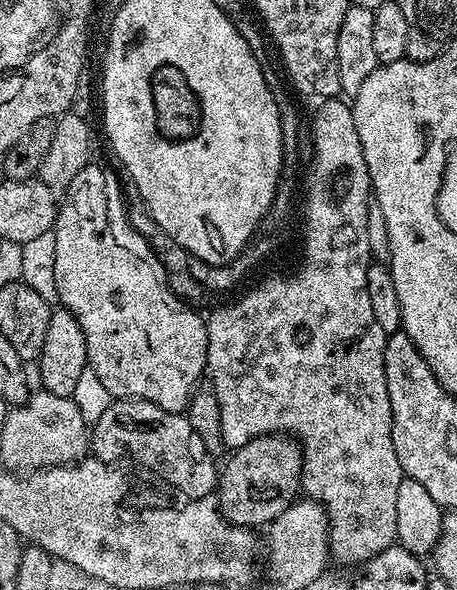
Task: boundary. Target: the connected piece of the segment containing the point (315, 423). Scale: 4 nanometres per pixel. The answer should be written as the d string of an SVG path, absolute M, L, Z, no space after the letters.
M343 98L326 99L319 104L320 107L316 111L316 116L312 119L312 134L310 140L312 143L312 161L307 168L308 171L308 204L302 207L302 242L304 241L304 264L297 271L292 271L289 275L272 275L269 279L261 281L257 287L252 287L237 303L228 303L225 307L220 307L211 316L207 316L208 324L208 365L206 368L207 378L210 380L214 393L218 397L218 405L222 409L222 437L224 438L224 446L228 449L235 449L246 445L250 441L254 441L256 437L263 435L291 435L300 445L300 451L304 454L304 472L300 478L300 490L307 498L313 499L314 502L324 506L324 512L328 514L328 549L333 560L336 559L340 563L353 563L359 565L368 559L374 558L378 553L389 550L396 543L396 522L398 521L398 485L405 479L405 473L402 465L398 461L398 453L394 453L394 437L392 436L392 410L390 409L390 393L386 389L386 365L384 364L384 346L388 340L388 336L383 333L375 333L376 335L364 335L368 330L374 327L374 312L370 309L370 293L368 292L368 282L366 281L366 269L368 264L373 262L372 250L370 249L370 241L366 241L366 217L368 216L368 208L373 202L372 198L372 178L366 169L366 157L362 153L362 141L358 141L358 129L354 129L354 113L351 106Z

